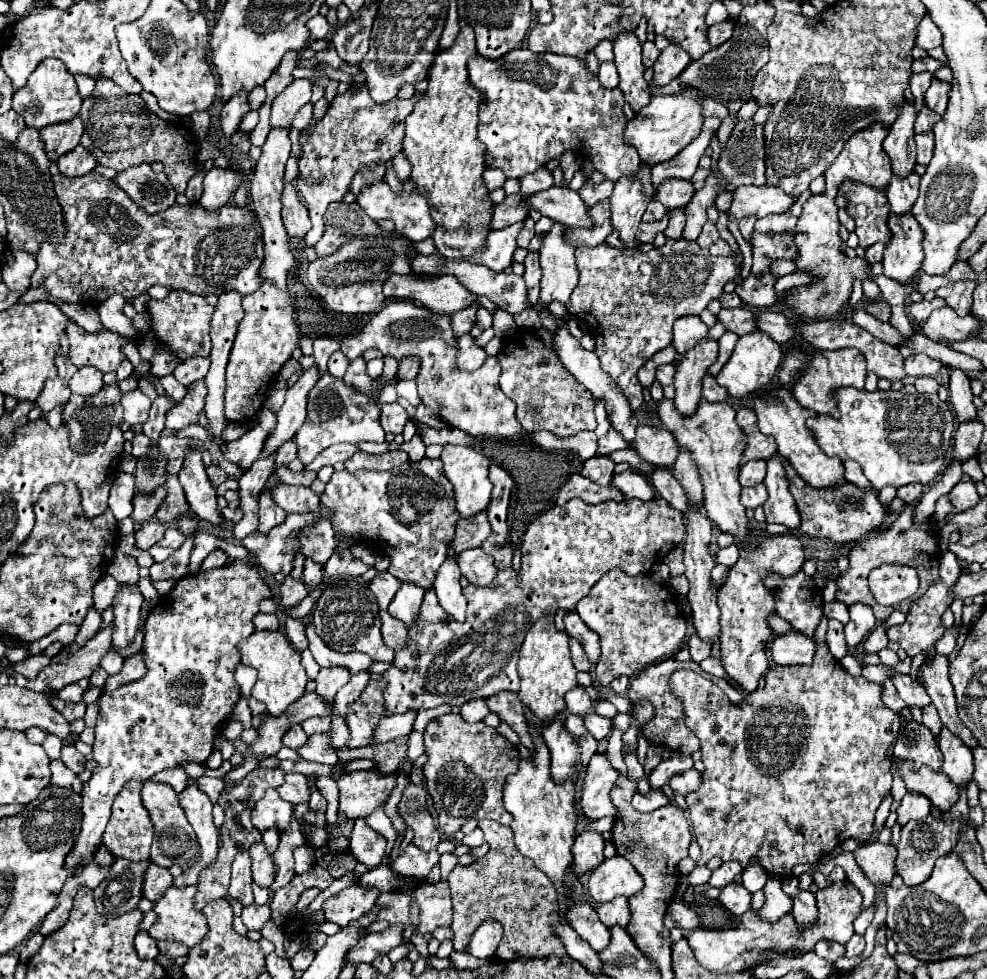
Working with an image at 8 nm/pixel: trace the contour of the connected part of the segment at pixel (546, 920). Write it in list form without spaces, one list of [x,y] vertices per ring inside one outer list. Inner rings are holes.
[[[482,820],[478,826],[484,836],[490,838],[490,852],[470,866],[458,864],[448,876],[454,902],[454,922],[450,926],[454,930],[454,950],[464,950],[464,946],[468,946],[472,933],[484,918],[498,918],[504,926],[500,942],[502,960],[566,954],[562,942],[552,932],[552,924],[556,924],[558,918],[558,896],[552,892],[548,876],[534,870],[534,864],[514,848],[510,826],[490,820]]]

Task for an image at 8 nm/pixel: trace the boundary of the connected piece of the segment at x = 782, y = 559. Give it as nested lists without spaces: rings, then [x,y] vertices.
[[[766,536],[756,546],[742,546],[738,562],[730,568],[728,580],[718,588],[718,608],[720,608],[720,654],[726,674],[740,684],[746,692],[754,692],[758,686],[758,678],[764,676],[770,668],[768,658],[768,642],[772,638],[772,630],[766,624],[766,616],[774,614],[772,596],[764,590],[760,582],[760,574],[764,570],[780,570],[780,574],[796,574],[804,564],[804,550],[796,536]]]

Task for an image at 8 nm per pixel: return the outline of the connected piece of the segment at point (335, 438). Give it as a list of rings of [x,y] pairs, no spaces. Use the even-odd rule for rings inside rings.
[[[326,372],[310,390],[308,398],[314,398],[314,400],[308,402],[308,416],[294,436],[298,458],[304,466],[308,466],[322,450],[326,450],[332,444],[384,442],[384,430],[380,426],[382,404],[378,402],[380,392],[360,392],[354,386],[346,384],[342,378],[334,378],[332,374]],[[370,398],[374,398],[374,404]]]

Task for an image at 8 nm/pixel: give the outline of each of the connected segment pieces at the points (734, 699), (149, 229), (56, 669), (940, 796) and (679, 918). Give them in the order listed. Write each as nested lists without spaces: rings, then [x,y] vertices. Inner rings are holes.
[[[706,676],[706,678],[710,678],[712,682],[716,682],[716,686],[720,686],[722,690],[724,690],[724,694],[730,698],[730,702],[734,704],[734,706],[738,706],[740,702],[742,702],[742,698],[744,698],[744,694],[738,690],[738,688],[734,688],[734,686],[730,686],[724,678],[714,678],[714,676]]]
[[[52,162],[50,174],[64,214],[64,236],[56,244],[48,240],[40,244],[38,268],[32,274],[30,288],[42,286],[46,292],[66,302],[94,306],[108,300],[114,292],[124,298],[140,296],[154,284],[170,286],[174,290],[184,288],[186,292],[205,297],[208,294],[218,296],[224,290],[238,290],[242,296],[252,294],[252,290],[258,290],[264,282],[260,278],[260,266],[264,262],[262,226],[248,206],[226,204],[216,212],[210,212],[198,202],[190,202],[186,206],[174,204],[164,212],[146,214],[116,182],[102,178],[96,170],[80,178],[66,178],[60,174],[56,162]]]
[[[112,626],[104,628],[80,650],[72,652],[66,662],[50,664],[44,670],[40,670],[36,680],[28,680],[26,688],[40,694],[56,692],[72,682],[78,682],[80,678],[90,678],[90,674],[100,666],[100,658],[108,652],[110,644],[112,644]]]
[[[892,758],[892,762],[898,764],[898,772],[904,778],[906,788],[926,794],[936,808],[948,812],[958,802],[960,788],[952,786],[952,782],[948,782],[948,776],[944,772],[934,772],[928,770],[926,766],[922,766],[920,772],[912,772],[908,762],[900,764],[896,758]]]
[[[678,900],[678,902],[672,902],[668,914],[670,914],[670,918],[672,918],[684,932],[692,932],[692,930],[696,930],[696,928],[700,926],[698,914],[696,914],[694,910],[686,908],[680,900]]]

